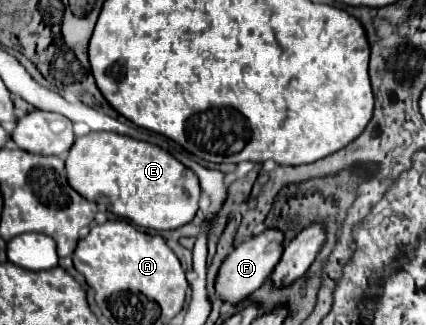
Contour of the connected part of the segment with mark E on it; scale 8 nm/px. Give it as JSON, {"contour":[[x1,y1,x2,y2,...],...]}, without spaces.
{"contour":[[92,131,78,137,66,157,70,185,104,205,110,213,132,221,142,229,178,229,190,223,198,211,200,181,162,147,110,131]]}

